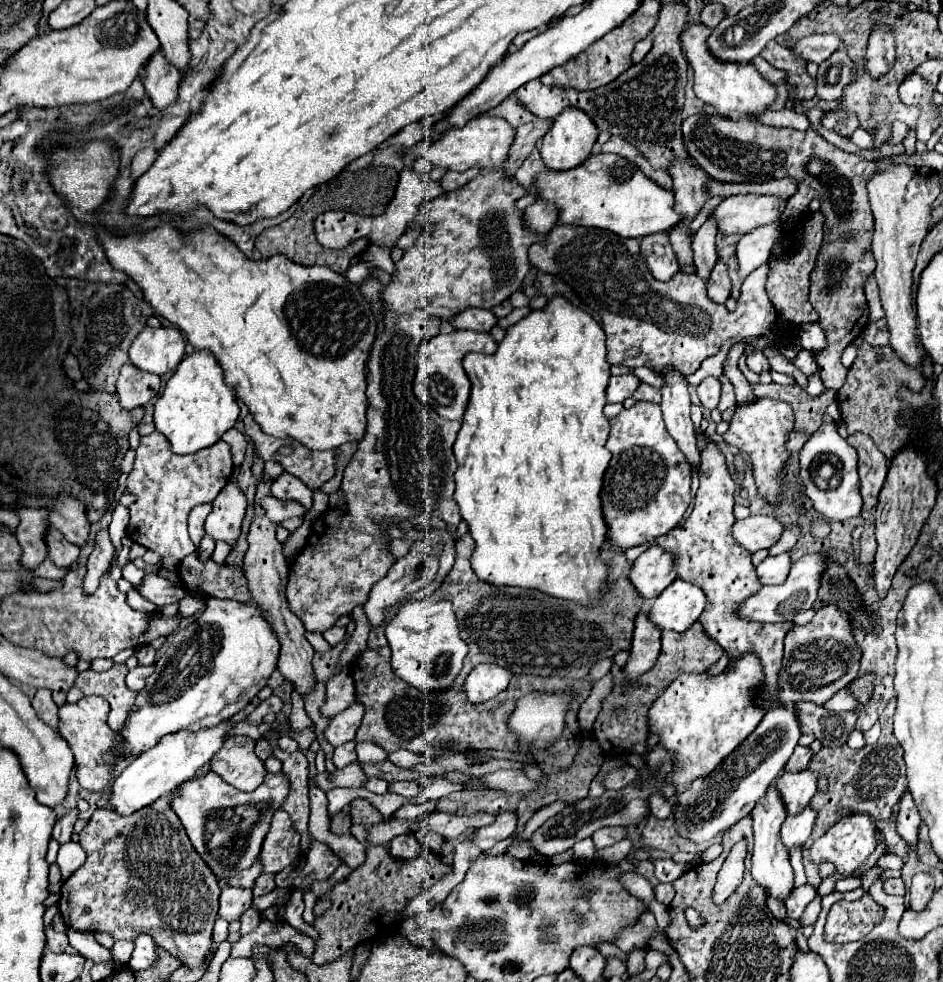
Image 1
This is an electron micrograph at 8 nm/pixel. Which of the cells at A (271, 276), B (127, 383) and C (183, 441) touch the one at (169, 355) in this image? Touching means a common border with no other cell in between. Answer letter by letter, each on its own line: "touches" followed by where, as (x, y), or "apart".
A: touches (181, 332)
B: touches (143, 369)
C: touches (178, 364)

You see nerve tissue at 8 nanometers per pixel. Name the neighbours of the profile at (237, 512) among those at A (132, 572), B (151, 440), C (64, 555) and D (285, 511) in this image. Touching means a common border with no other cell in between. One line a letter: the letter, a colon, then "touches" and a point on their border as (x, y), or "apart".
A: apart
B: touches (219, 492)
C: apart
D: apart

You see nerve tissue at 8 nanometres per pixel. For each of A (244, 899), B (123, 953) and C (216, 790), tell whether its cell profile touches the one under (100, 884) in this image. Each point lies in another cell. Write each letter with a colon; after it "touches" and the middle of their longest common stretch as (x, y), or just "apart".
A: touches (218, 900)
B: touches (124, 939)
C: touches (191, 841)

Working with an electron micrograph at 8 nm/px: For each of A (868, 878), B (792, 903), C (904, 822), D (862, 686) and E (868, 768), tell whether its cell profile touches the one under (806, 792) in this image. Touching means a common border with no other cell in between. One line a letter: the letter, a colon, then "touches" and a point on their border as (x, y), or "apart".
A: apart
B: apart
C: apart
D: apart
E: touches (815, 772)

